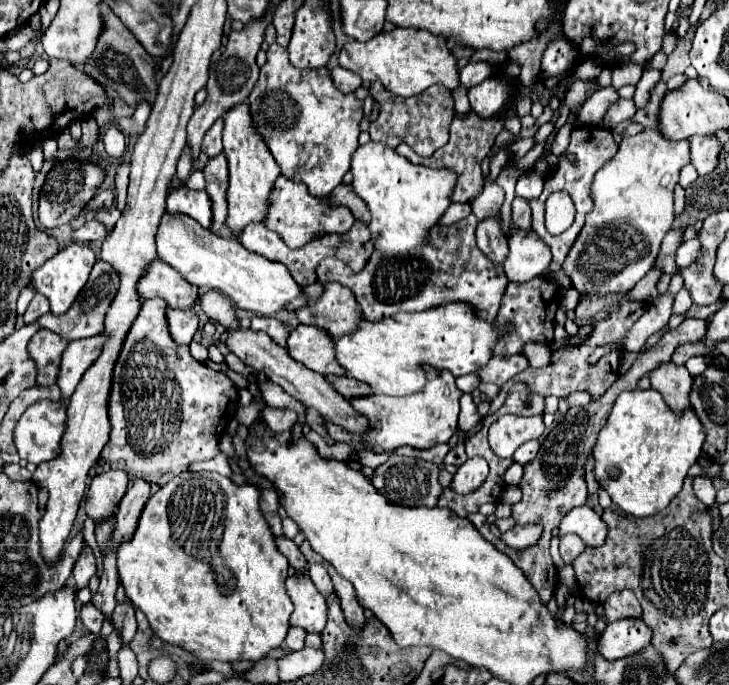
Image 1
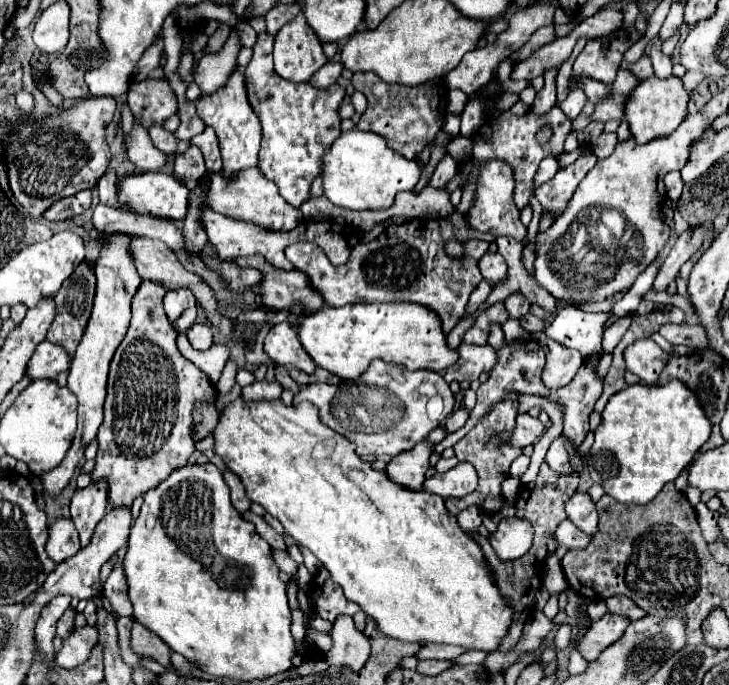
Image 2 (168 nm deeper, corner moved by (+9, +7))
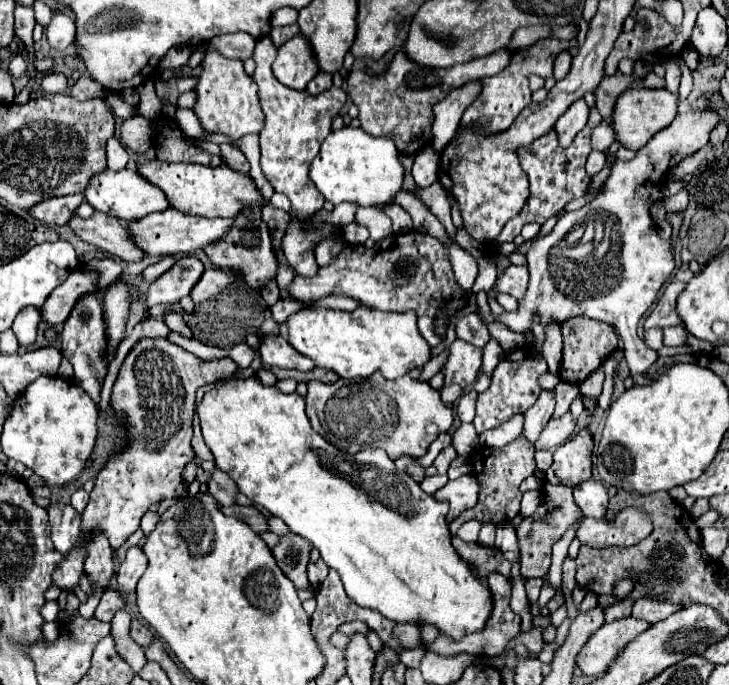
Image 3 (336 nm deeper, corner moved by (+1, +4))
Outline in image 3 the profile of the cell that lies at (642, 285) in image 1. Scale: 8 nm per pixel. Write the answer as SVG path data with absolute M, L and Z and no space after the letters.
M507 266L503 270L503 274L497 278L495 286L487 292L489 298L497 298L497 294L511 294L517 300L521 300L527 292L527 284L529 284L529 272L527 266Z

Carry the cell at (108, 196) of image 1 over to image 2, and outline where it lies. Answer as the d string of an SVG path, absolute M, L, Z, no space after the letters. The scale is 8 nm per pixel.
M79 191L71 197L65 197L63 201L57 201L55 205L51 205L51 209L47 209L47 213L43 213L43 219L65 221L75 215L81 215L85 209L89 209L89 205L91 205L91 191Z

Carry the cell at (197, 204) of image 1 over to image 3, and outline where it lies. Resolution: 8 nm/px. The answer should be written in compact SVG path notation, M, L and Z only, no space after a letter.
M127 168L119 170L119 172L111 172L111 170L101 172L99 176L95 176L95 180L91 180L91 186L87 186L87 192L83 192L83 194L95 210L105 212L105 214L115 216L125 222L135 222L135 220L145 218L147 214L163 212L163 210L171 208L165 192L161 192L161 188L157 188L155 184L149 184L139 172L127 170Z

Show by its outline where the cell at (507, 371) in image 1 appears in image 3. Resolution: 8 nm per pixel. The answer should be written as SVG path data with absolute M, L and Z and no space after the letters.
M455 340L449 346L449 358L443 366L445 384L459 384L461 388L467 388L475 384L477 376L481 374L483 364L483 350L475 348L473 344L467 344L463 340Z

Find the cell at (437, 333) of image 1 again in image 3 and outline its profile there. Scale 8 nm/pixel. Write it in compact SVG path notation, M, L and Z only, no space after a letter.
M361 306L353 312L303 308L287 318L289 344L301 354L309 356L315 366L329 368L341 378L371 376L379 370L385 378L395 380L405 376L411 368L423 368L431 358L431 346L417 328L417 314L405 312L381 312Z

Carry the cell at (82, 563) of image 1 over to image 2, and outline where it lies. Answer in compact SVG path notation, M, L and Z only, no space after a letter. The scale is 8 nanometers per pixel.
M59 517L51 527L49 527L49 541L47 541L47 555L55 561L61 563L69 557L73 557L81 547L79 547L79 535L71 519Z

